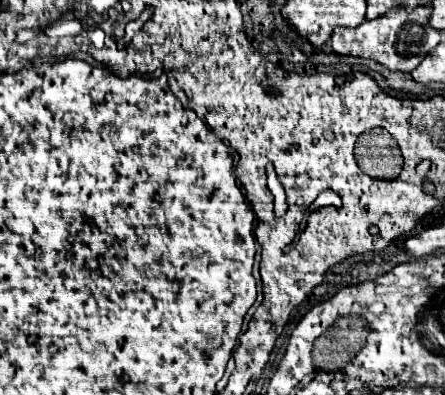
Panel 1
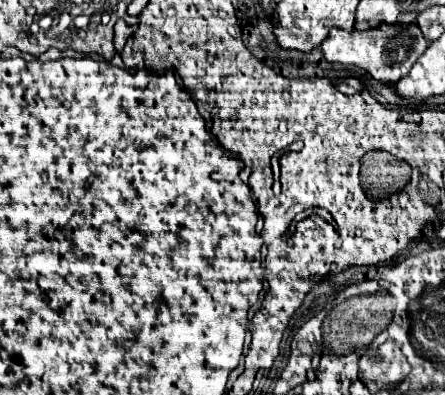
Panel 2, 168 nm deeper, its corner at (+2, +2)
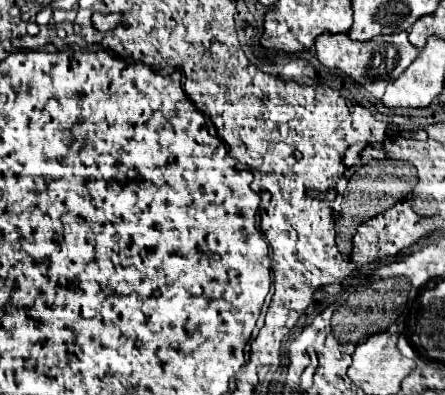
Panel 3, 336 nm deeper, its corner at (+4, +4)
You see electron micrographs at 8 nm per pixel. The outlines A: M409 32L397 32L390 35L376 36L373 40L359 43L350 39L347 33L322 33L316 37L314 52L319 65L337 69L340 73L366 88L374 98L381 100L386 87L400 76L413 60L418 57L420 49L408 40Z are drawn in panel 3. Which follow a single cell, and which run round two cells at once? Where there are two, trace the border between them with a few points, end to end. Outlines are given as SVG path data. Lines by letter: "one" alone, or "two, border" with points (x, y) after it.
A: one

